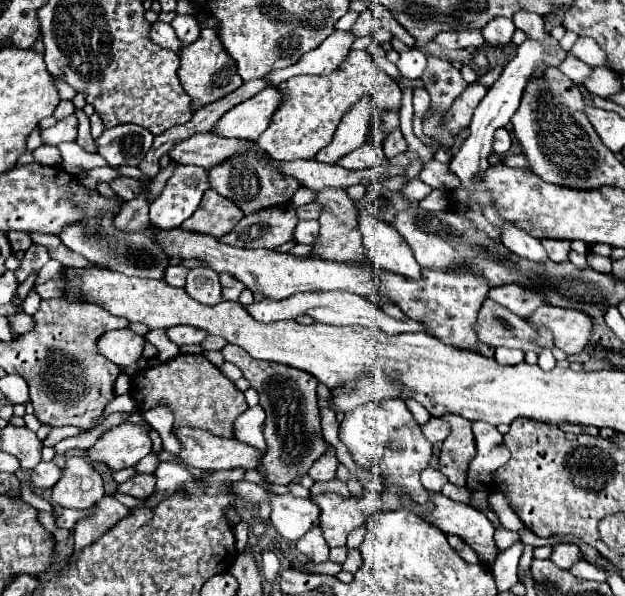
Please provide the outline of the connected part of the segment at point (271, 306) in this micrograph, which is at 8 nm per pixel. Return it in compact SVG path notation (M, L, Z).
M339 289L337 291L321 291L321 293L297 293L297 295L281 299L281 301L273 301L273 299L265 297L261 301L253 301L251 305L243 305L243 307L247 309L247 313L251 313L255 317L255 321L261 321L261 323L271 323L271 321L279 321L279 319L297 319L299 315L309 315L317 323L377 327L389 335L407 333L407 331L425 331L425 327L413 319L397 321L397 319L385 315L381 309L377 309L369 299L349 293L349 291L339 291Z

